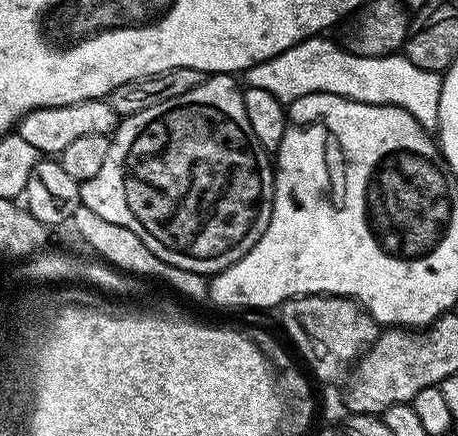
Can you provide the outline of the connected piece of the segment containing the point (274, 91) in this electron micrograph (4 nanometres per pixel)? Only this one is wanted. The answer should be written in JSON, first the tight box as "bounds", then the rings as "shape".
{"bounds":[245,35,442,130],"shape":[[[326,35],[309,37],[288,47],[288,51],[280,51],[280,55],[272,59],[256,63],[251,69],[245,70],[245,84],[252,89],[268,91],[268,95],[276,95],[276,99],[283,103],[304,99],[304,95],[327,93],[356,103],[400,107],[422,124],[423,129],[437,130],[442,86],[439,74],[416,67],[416,63],[409,61],[401,52],[373,57],[349,48],[341,49],[328,38]]]}

